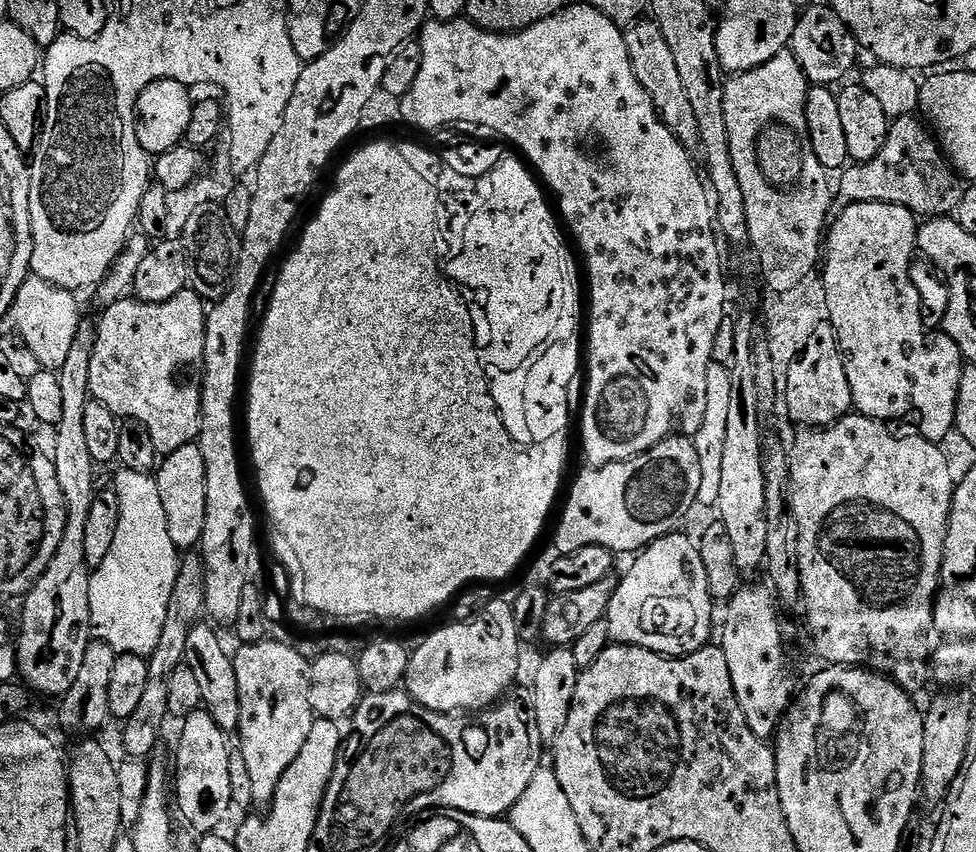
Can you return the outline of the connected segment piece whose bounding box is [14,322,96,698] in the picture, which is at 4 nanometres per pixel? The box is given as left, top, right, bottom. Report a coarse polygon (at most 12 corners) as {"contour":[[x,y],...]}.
{"contour":[[93,325],[58,370],[54,426],[64,533],[23,597],[16,670],[64,697],[89,641],[86,518],[94,465],[84,414]]}

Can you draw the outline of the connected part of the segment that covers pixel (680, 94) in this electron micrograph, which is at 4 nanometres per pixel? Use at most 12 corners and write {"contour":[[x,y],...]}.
{"contour":[[655,19],[623,29],[634,78],[685,148],[698,122]]}

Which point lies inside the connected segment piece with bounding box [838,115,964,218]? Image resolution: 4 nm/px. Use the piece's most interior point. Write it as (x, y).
(910, 170)

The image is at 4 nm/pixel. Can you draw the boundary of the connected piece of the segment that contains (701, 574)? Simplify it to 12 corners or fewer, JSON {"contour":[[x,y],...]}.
{"contour":[[658,538],[618,580],[611,639],[689,656],[712,636],[700,549]]}

